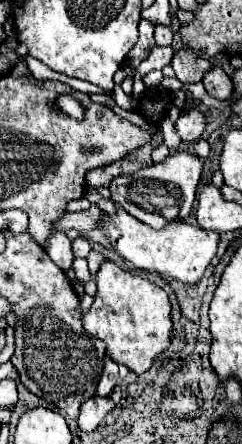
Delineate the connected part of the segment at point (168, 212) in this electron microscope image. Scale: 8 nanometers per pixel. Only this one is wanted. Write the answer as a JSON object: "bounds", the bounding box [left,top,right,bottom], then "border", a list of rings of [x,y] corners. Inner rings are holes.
{"bounds":[110,152,202,228],"border":[[[172,152],[158,164],[140,168],[136,174],[118,176],[110,184],[112,200],[152,228],[164,228],[172,220],[184,220],[194,204],[180,204],[180,196],[192,196],[196,192],[202,174],[202,162],[188,152]]]}

